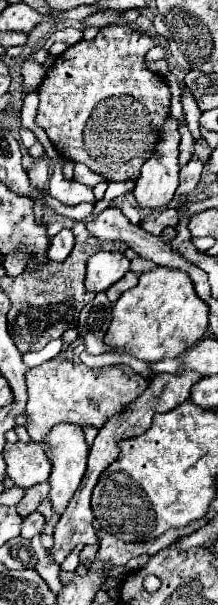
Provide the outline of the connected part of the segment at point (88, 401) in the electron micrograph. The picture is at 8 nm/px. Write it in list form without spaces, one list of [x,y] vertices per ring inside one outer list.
[[[61,351],[53,360],[27,370],[27,424],[29,436],[35,442],[43,442],[51,426],[61,422],[71,422],[79,426],[95,426],[101,428],[109,416],[125,410],[137,396],[147,390],[149,382],[135,374],[129,366],[103,366],[103,368],[87,368],[85,364],[73,364]]]

